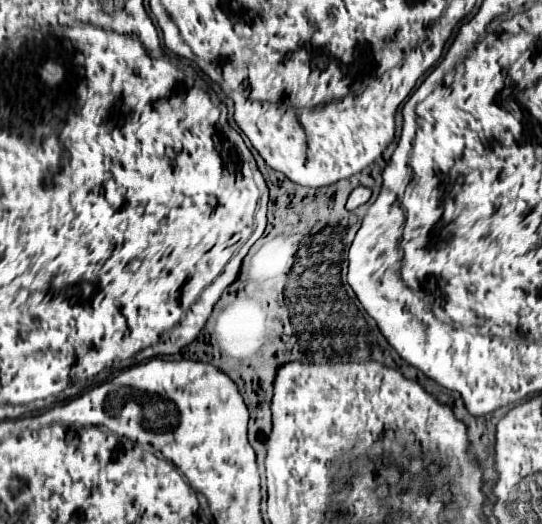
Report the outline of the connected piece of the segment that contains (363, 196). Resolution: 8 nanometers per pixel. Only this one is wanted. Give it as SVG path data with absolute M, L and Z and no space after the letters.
M360 185L360 187L356 187L356 189L350 193L350 197L348 197L348 203L346 203L346 209L348 209L348 211L354 211L356 207L364 205L368 199L370 199L370 189Z

